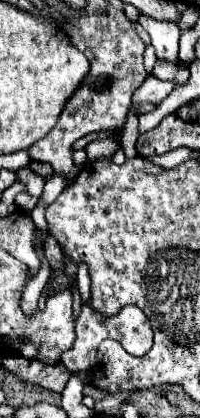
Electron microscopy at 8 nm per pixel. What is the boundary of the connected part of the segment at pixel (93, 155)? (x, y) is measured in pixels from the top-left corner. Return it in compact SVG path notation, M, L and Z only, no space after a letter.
M102 138L88 142L84 150L88 152L88 160L102 160L102 158L110 158L118 150L118 144L110 144L110 140Z

